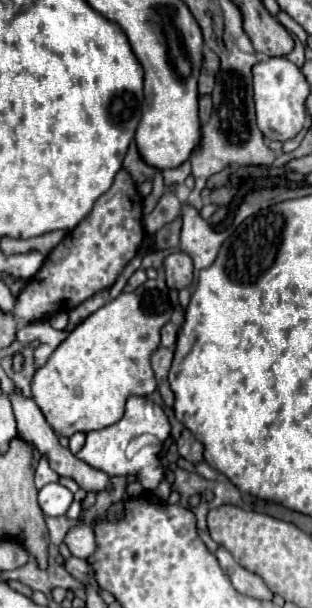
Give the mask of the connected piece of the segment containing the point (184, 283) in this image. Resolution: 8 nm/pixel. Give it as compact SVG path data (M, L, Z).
M176 252L170 254L164 260L164 270L166 270L166 284L168 288L174 290L182 290L182 288L190 288L192 286L192 258L184 252Z

